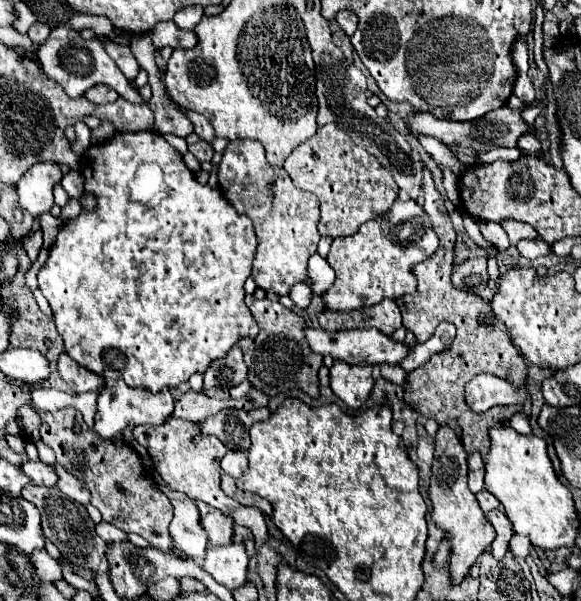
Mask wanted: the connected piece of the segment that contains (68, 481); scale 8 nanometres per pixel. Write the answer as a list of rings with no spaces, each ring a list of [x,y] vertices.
[[[54,464],[52,466],[56,476],[58,476],[58,488],[72,500],[80,502],[80,504],[88,504],[90,502],[90,492],[88,488],[84,488],[84,482],[80,478],[76,478],[74,474],[70,474],[66,468],[62,468],[62,464]]]

